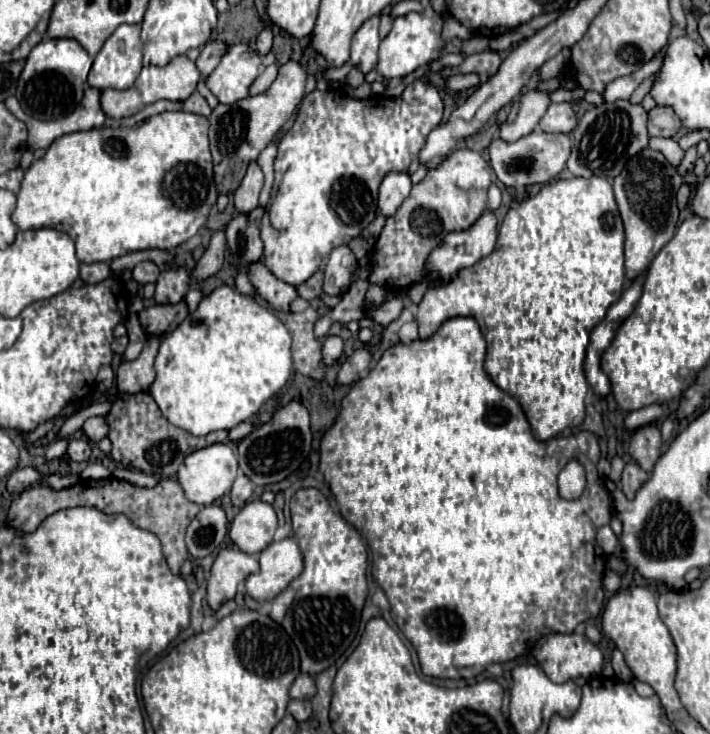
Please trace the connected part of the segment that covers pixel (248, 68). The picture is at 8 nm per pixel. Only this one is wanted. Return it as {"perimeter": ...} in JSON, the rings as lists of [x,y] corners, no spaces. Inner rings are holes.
{"perimeter":[[[230,45],[218,67],[208,75],[206,87],[220,103],[236,103],[248,95],[248,87],[260,73],[260,63],[260,55],[250,45]]]}

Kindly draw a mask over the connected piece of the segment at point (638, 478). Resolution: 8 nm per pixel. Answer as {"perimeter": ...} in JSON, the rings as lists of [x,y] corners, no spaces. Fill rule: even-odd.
{"perimeter":[[[628,461],[622,473],[622,491],[628,499],[632,499],[636,495],[636,491],[644,485],[644,481],[648,479],[648,473],[644,469],[640,469],[640,465],[636,465],[636,461]]]}

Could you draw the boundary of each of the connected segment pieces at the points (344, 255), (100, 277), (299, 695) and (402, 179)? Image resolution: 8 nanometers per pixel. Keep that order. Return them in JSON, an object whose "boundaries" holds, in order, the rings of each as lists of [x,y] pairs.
{"boundaries":[[[[348,245],[332,249],[328,263],[324,267],[324,291],[328,295],[344,295],[350,287],[350,275],[356,267],[356,257]]],[[[80,263],[80,279],[84,283],[100,283],[110,275],[108,263]]],[[[300,673],[290,687],[290,697],[292,699],[312,699],[314,693],[316,693],[316,687],[314,687],[314,679],[310,675]]],[[[392,171],[384,177],[382,185],[380,185],[380,199],[378,199],[378,207],[382,211],[382,215],[394,215],[396,209],[400,207],[400,203],[408,197],[412,189],[412,179],[408,171]]]]}

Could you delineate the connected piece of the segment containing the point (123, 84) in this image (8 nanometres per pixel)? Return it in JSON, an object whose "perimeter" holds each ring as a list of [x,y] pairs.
{"perimeter":[[[120,25],[94,59],[88,85],[96,89],[128,89],[142,69],[140,25]]]}

